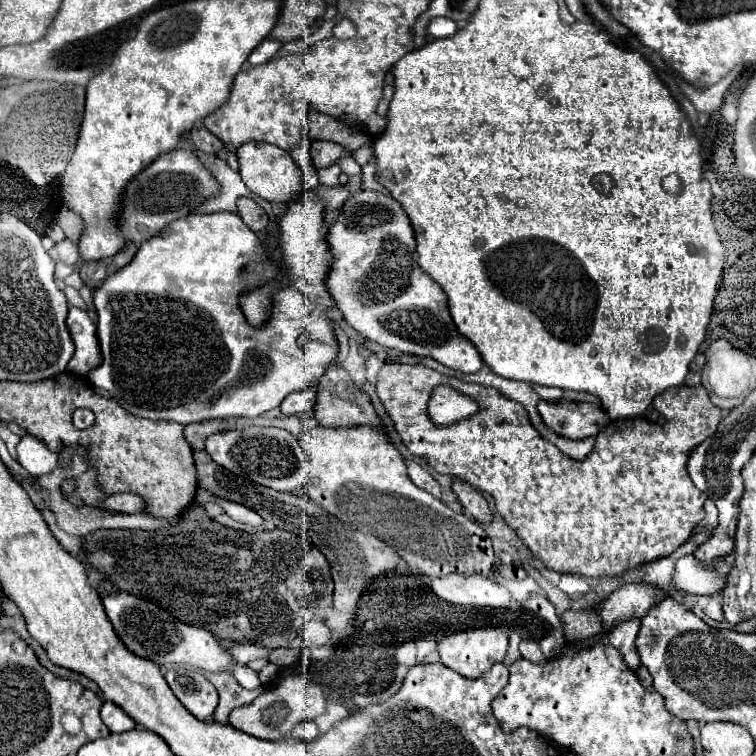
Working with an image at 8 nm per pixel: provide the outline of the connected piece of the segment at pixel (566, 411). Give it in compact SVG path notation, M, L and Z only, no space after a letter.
M540 400L538 412L550 430L570 440L596 436L610 422L608 414L600 406L588 402Z

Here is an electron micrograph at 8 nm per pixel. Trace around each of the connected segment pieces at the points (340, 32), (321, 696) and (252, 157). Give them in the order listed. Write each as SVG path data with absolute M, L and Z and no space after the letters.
M340 20L336 26L334 26L334 36L336 38L352 38L354 36L354 26L350 20Z
M306 675L288 676L276 688L264 690L252 704L232 710L230 724L236 730L248 732L250 736L264 740L280 740L284 738L300 720L314 720L326 712L328 698L324 688L314 679L308 680Z
M248 142L242 144L240 150L236 150L238 164L240 164L240 176L244 184L254 192L260 194L268 202L276 204L288 204L296 200L306 190L306 176L296 164L296 160L282 148L264 144L264 142Z

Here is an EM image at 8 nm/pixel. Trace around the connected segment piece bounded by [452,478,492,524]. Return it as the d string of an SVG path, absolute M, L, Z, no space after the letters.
M454 478L452 490L454 490L454 494L458 496L458 500L460 500L460 504L464 506L464 512L466 512L468 516L472 516L472 518L474 518L476 522L480 522L480 524L490 524L490 522L492 522L492 512L490 512L488 504L486 504L484 496L482 496L478 490L474 490L474 488L472 488L470 484L466 484L466 482L460 482L458 478Z

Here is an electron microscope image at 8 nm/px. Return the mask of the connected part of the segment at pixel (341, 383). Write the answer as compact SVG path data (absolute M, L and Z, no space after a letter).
M330 366L318 382L318 402L314 406L314 416L316 420L320 420L318 424L326 428L352 428L352 426L364 426L364 424L372 428L382 428L382 422L374 406L370 404L368 396L360 392L350 380L350 376L346 374L346 370L338 366Z

